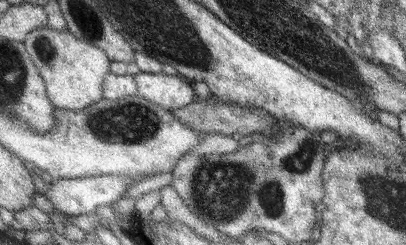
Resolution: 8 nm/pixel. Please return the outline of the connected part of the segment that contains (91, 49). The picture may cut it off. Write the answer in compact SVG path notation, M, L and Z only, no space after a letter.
M50 27L33 30L23 43L45 80L50 102L58 109L80 112L104 98L104 82L111 73L113 60L98 45L74 36L69 30L58 32Z

